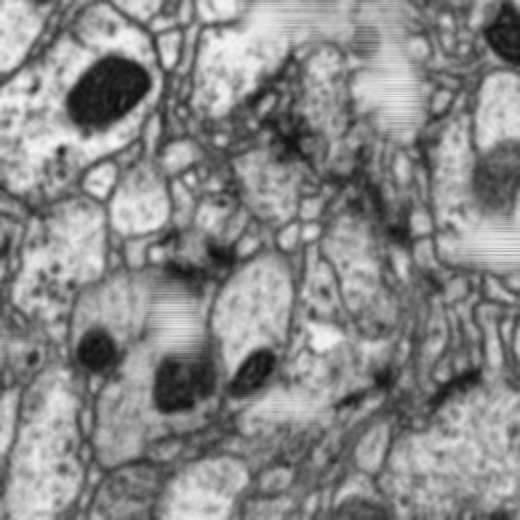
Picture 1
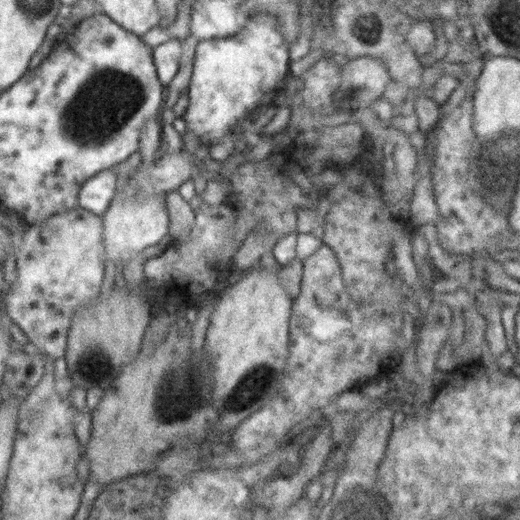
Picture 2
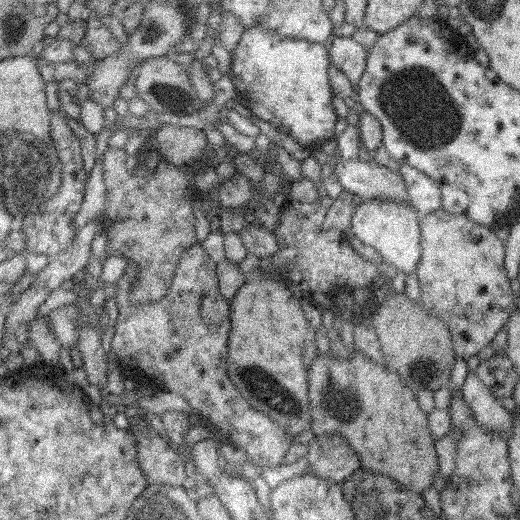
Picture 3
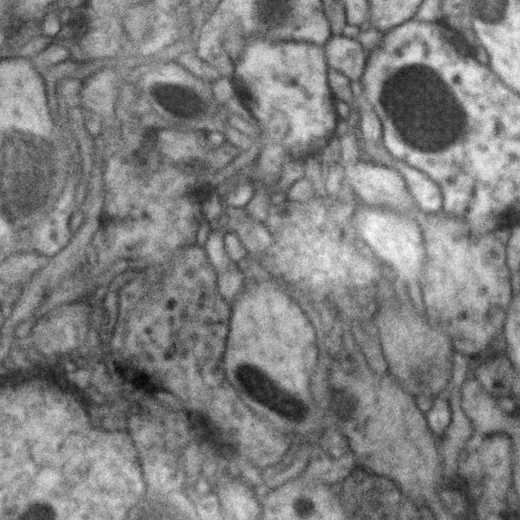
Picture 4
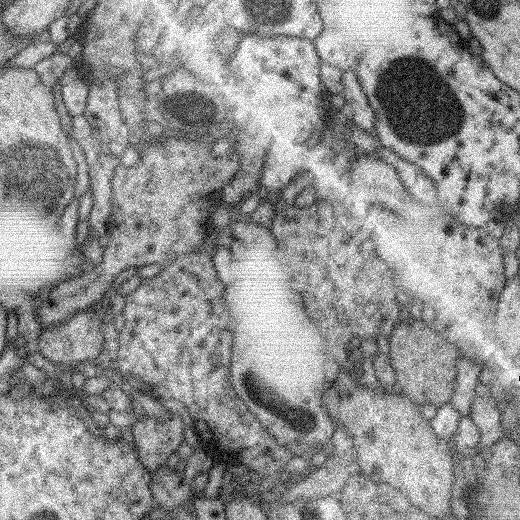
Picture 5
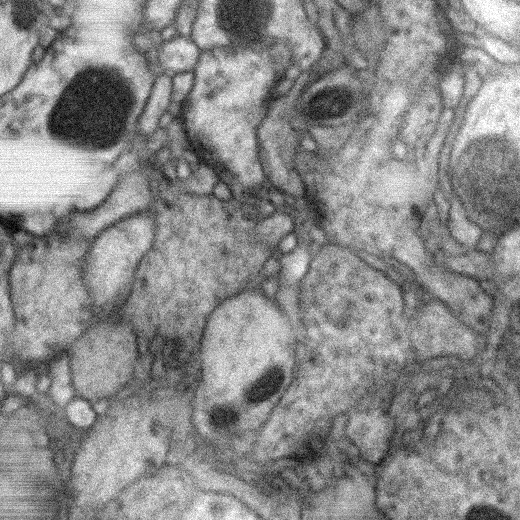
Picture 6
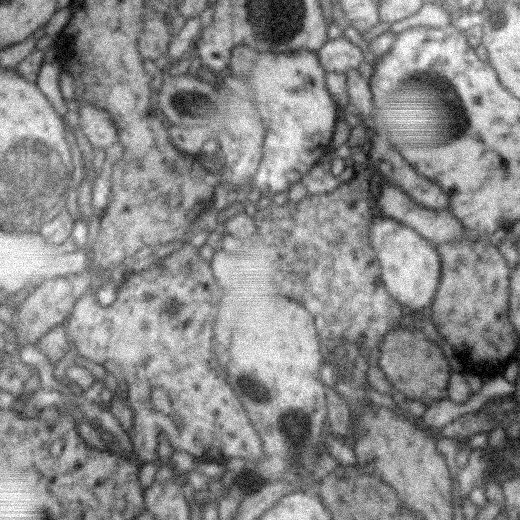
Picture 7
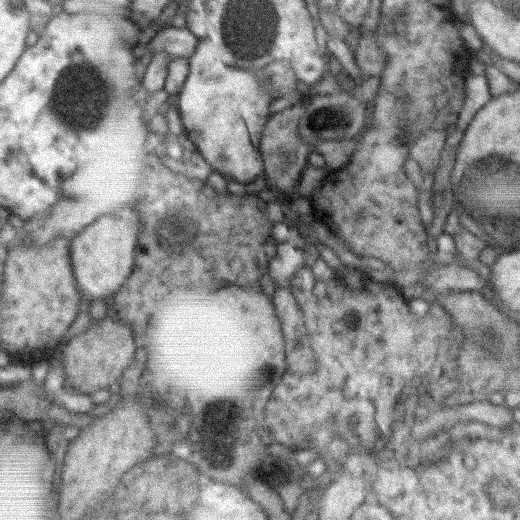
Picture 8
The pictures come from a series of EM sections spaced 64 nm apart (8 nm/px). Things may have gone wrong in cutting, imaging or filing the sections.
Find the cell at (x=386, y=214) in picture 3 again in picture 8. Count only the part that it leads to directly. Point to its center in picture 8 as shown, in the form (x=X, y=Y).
(x=101, y=256)

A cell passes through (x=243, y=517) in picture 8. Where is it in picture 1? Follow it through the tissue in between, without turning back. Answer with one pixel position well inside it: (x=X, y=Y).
(x=191, y=509)

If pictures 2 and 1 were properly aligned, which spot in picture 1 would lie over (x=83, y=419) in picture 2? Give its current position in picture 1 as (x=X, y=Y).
(x=85, y=406)

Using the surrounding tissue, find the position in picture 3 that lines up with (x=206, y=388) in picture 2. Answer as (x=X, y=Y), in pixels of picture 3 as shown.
(x=313, y=388)

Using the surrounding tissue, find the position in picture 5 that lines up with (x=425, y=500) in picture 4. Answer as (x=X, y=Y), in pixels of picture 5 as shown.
(x=432, y=508)

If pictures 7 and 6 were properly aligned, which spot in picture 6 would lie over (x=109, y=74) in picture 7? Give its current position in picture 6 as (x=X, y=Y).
(x=410, y=74)

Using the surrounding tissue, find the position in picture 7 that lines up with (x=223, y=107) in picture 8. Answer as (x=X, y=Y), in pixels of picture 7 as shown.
(x=290, y=120)

